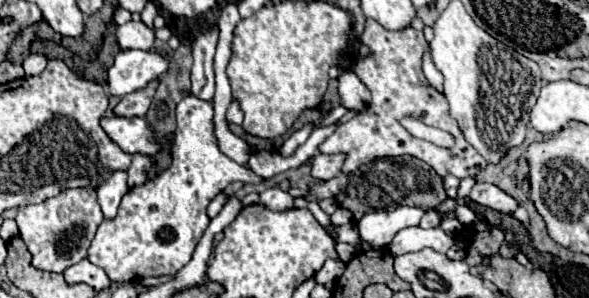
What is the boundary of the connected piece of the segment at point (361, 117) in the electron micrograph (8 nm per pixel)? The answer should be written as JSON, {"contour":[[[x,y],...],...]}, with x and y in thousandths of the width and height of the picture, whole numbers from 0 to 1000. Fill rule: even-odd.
{"contour":[[[621,67],[618,107],[608,128],[611,148],[628,161],[628,181],[618,195],[604,195],[601,208],[601,248],[618,275],[618,289],[632,309],[632,336],[621,362],[618,383],[608,383],[604,396],[577,416],[564,456],[557,456],[543,483],[547,517],[587,517],[587,544],[577,570],[574,591],[553,604],[553,611],[530,611],[523,631],[523,651],[516,658],[523,678],[543,678],[550,664],[570,664],[577,644],[584,644],[594,624],[594,591],[615,557],[625,550],[628,537],[645,537],[645,530],[666,530],[666,523],[703,523],[710,537],[720,537],[730,550],[744,591],[774,591],[781,604],[795,591],[808,591],[825,570],[825,537],[812,523],[812,503],[791,477],[784,456],[784,436],[778,430],[778,409],[764,389],[757,322],[747,315],[740,295],[733,295],[716,242],[716,201],[720,181],[727,174],[727,141],[713,101],[686,94],[683,107],[662,107],[649,94],[638,67]],[[699,389],[723,423],[740,423],[757,443],[764,443],[774,463],[771,497],[744,497],[723,470],[699,463],[696,443],[679,416],[683,396]]]}

